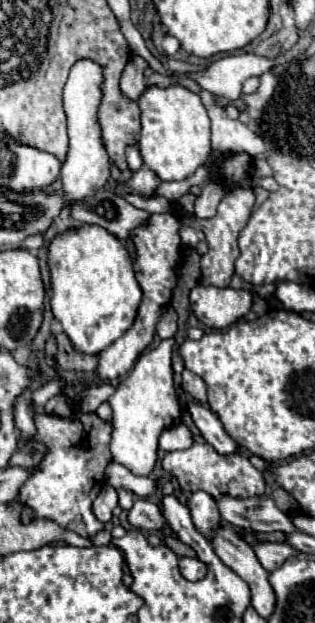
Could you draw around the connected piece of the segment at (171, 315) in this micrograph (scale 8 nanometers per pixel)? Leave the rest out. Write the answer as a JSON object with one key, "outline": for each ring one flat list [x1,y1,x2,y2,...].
{"outline":[[167,306,157,324,157,334,159,338,171,338,175,332,177,332,177,312,171,306]]}

